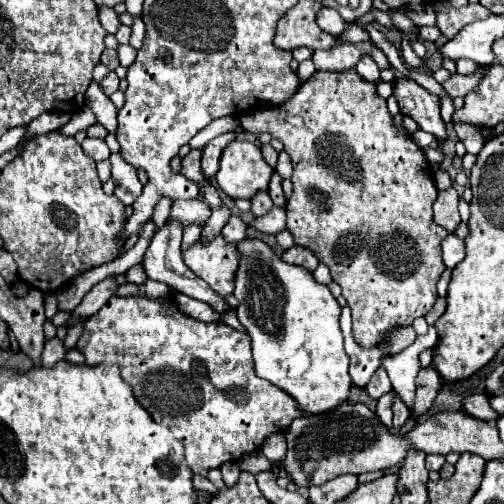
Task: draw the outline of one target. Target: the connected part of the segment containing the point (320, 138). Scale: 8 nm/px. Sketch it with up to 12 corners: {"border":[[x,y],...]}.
{"border":[[354,68],[250,110],[286,230],[376,348],[446,266],[430,162]]}

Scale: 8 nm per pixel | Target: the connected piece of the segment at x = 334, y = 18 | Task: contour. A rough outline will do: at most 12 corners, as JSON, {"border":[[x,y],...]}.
{"border":[[334,8],[316,14],[318,26],[338,36],[346,30],[344,18]]}

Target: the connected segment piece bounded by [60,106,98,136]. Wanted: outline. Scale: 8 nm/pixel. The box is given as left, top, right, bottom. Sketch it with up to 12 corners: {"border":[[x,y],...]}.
{"border":[[84,106],[68,124],[60,128],[62,134],[74,136],[96,124],[96,114]]}

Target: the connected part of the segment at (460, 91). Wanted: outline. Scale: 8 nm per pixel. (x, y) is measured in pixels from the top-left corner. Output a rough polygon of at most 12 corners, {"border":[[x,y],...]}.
{"border":[[488,66],[472,76],[454,74],[442,82],[444,92],[454,100],[466,96]]}

